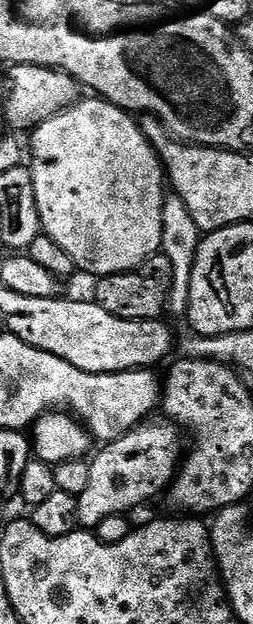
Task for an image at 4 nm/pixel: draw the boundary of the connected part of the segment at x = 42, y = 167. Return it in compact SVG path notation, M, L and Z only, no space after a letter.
M100 98L89 99L93 100L82 99L65 112L59 113L55 118L51 118L40 124L39 127L32 129L33 164L31 163L31 171L35 182L35 202L39 210L44 235L55 238L55 242L59 242L59 246L63 246L63 250L67 250L67 254L71 254L71 258L77 263L78 269L82 273L84 271L90 272L93 278L100 278L135 270L141 264L147 263L152 256L161 252L163 206L167 195L167 177L165 175L165 165L162 164L160 156L153 149L153 143L145 137L145 132L138 121L125 109L117 108L107 100Z

